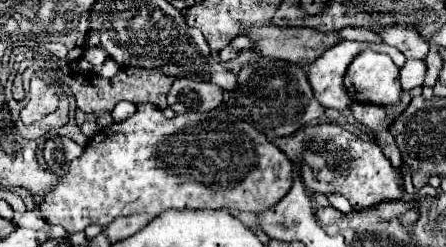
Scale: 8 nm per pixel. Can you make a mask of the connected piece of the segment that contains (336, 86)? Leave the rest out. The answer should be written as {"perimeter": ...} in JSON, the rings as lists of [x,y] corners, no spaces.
{"perimeter":[[[340,39],[334,47],[330,47],[328,51],[324,51],[324,53],[322,53],[316,61],[312,61],[310,67],[308,67],[308,79],[310,79],[312,91],[314,91],[316,99],[318,99],[324,107],[334,107],[334,109],[338,109],[338,111],[350,107],[352,101],[350,101],[350,97],[348,97],[348,93],[346,93],[346,87],[344,87],[344,73],[346,73],[348,65],[354,61],[354,57],[356,57],[360,51],[364,51],[364,49],[388,53],[398,67],[402,67],[404,61],[406,61],[406,57],[404,57],[402,51],[396,51],[394,47],[390,47],[390,45],[386,45],[386,43],[366,43],[366,41],[344,41],[344,39]]]}

